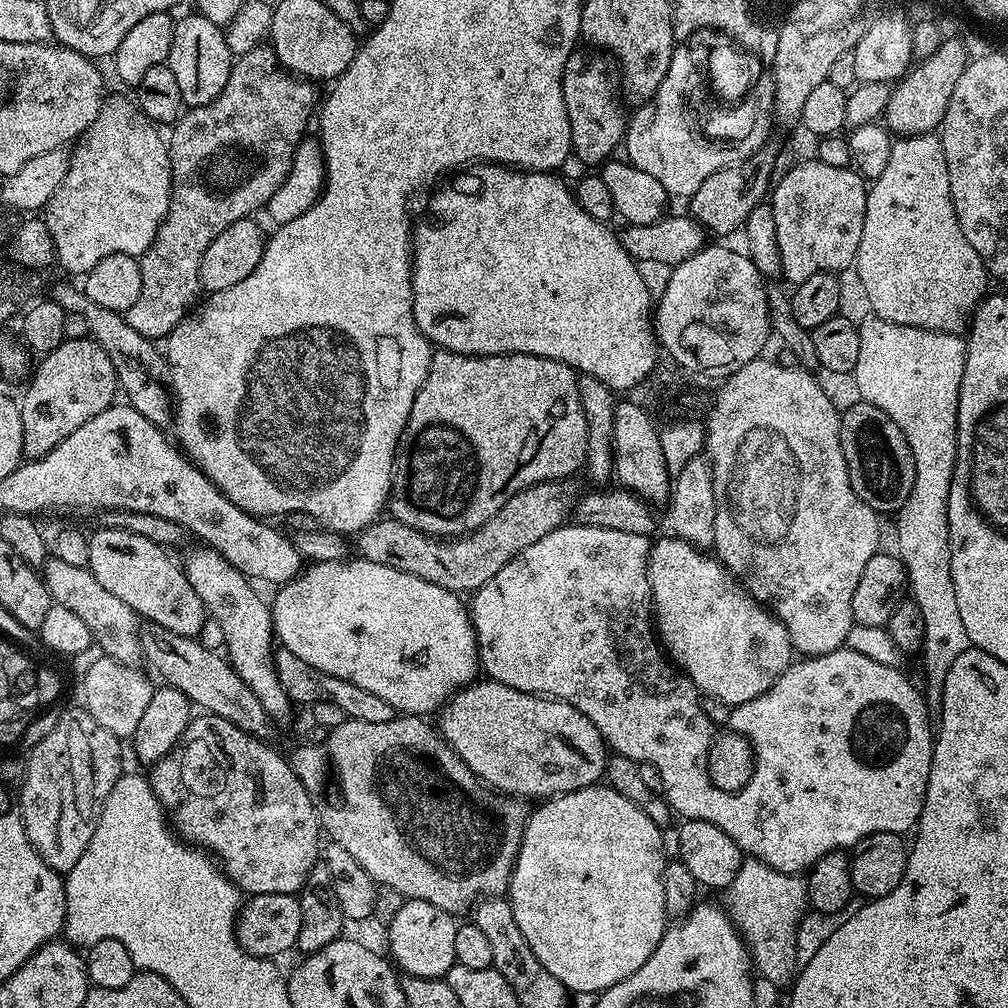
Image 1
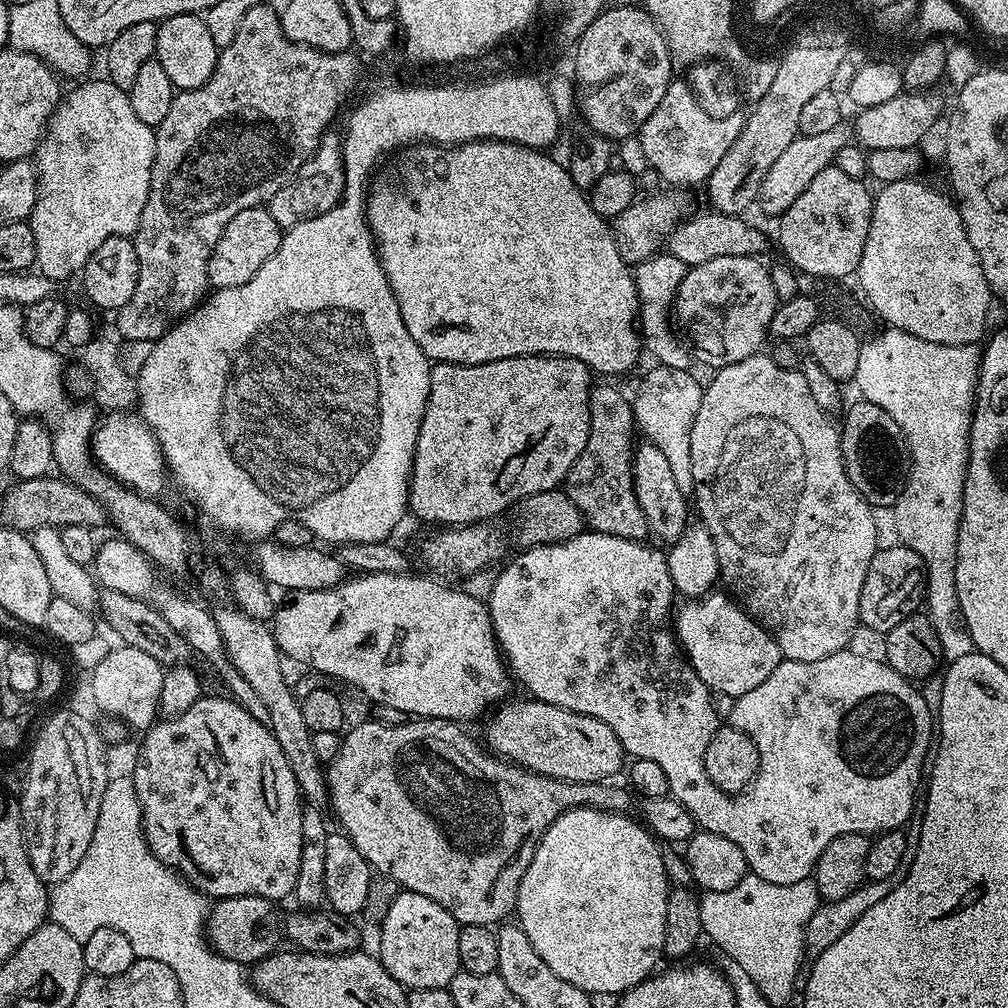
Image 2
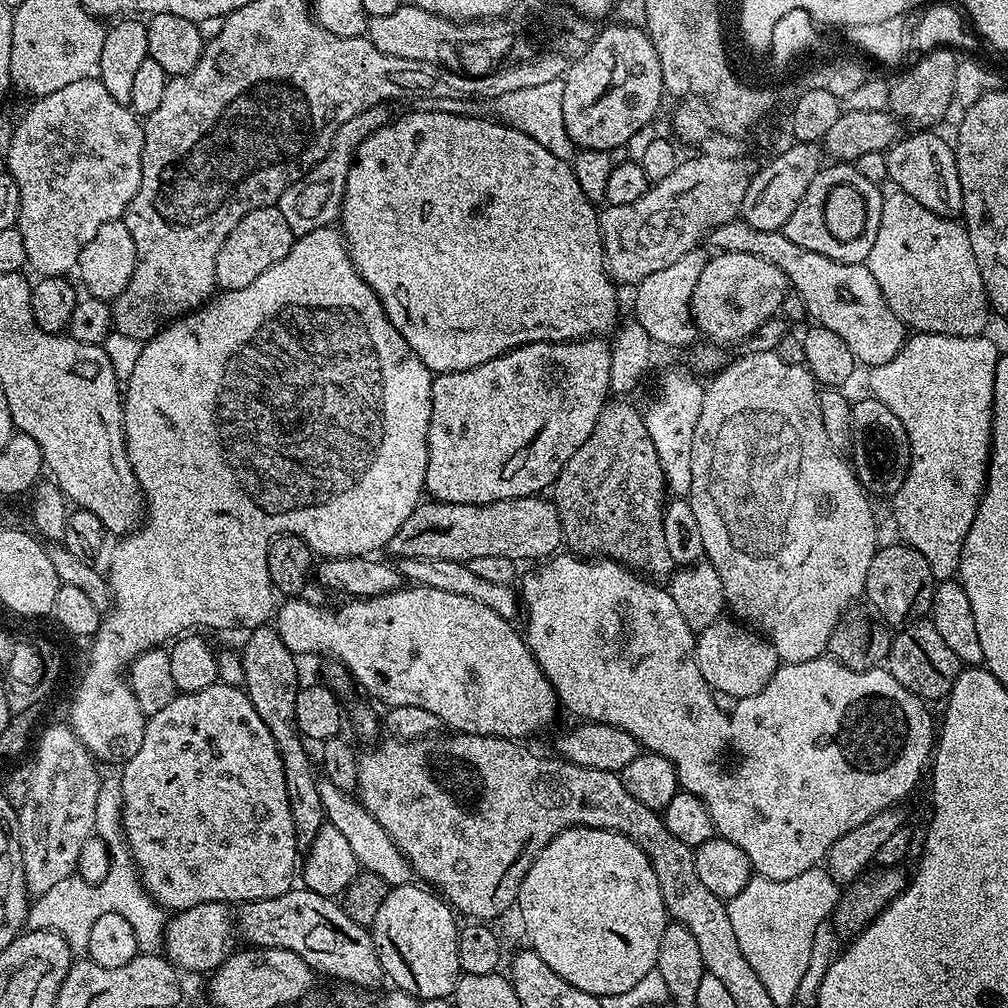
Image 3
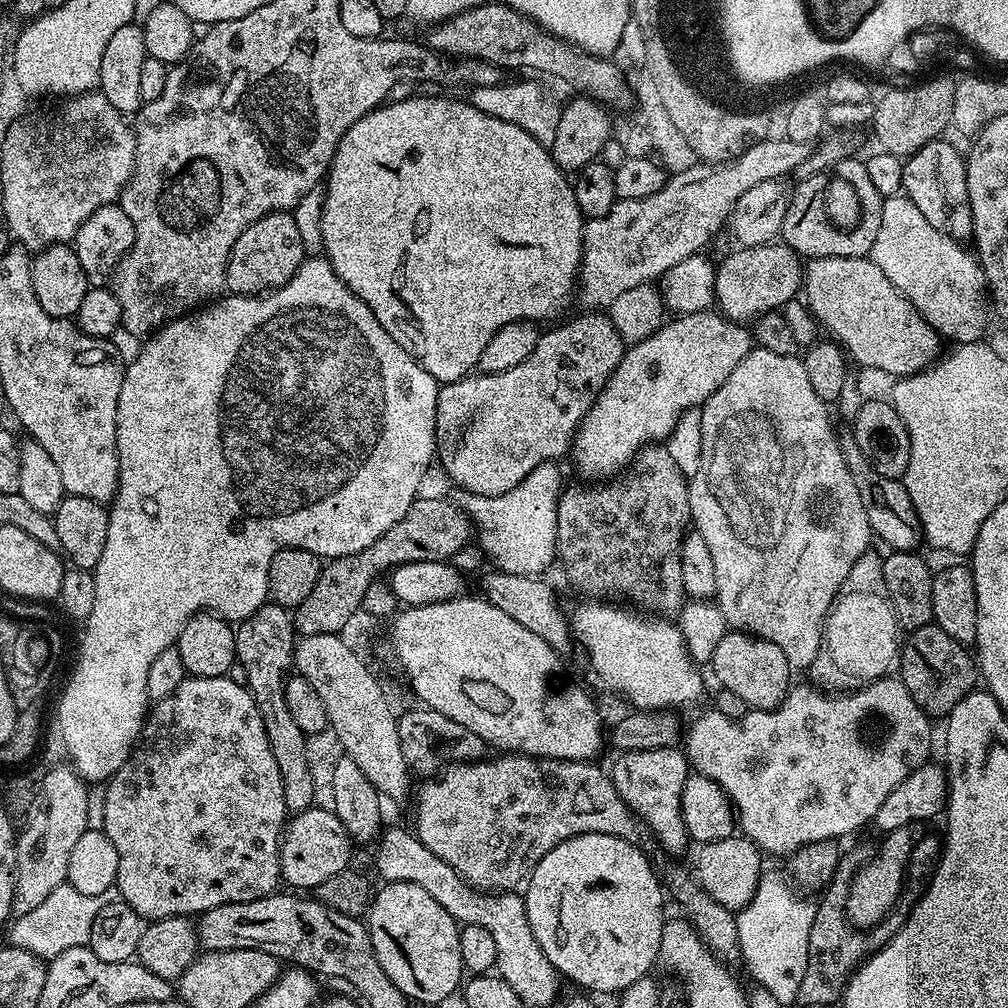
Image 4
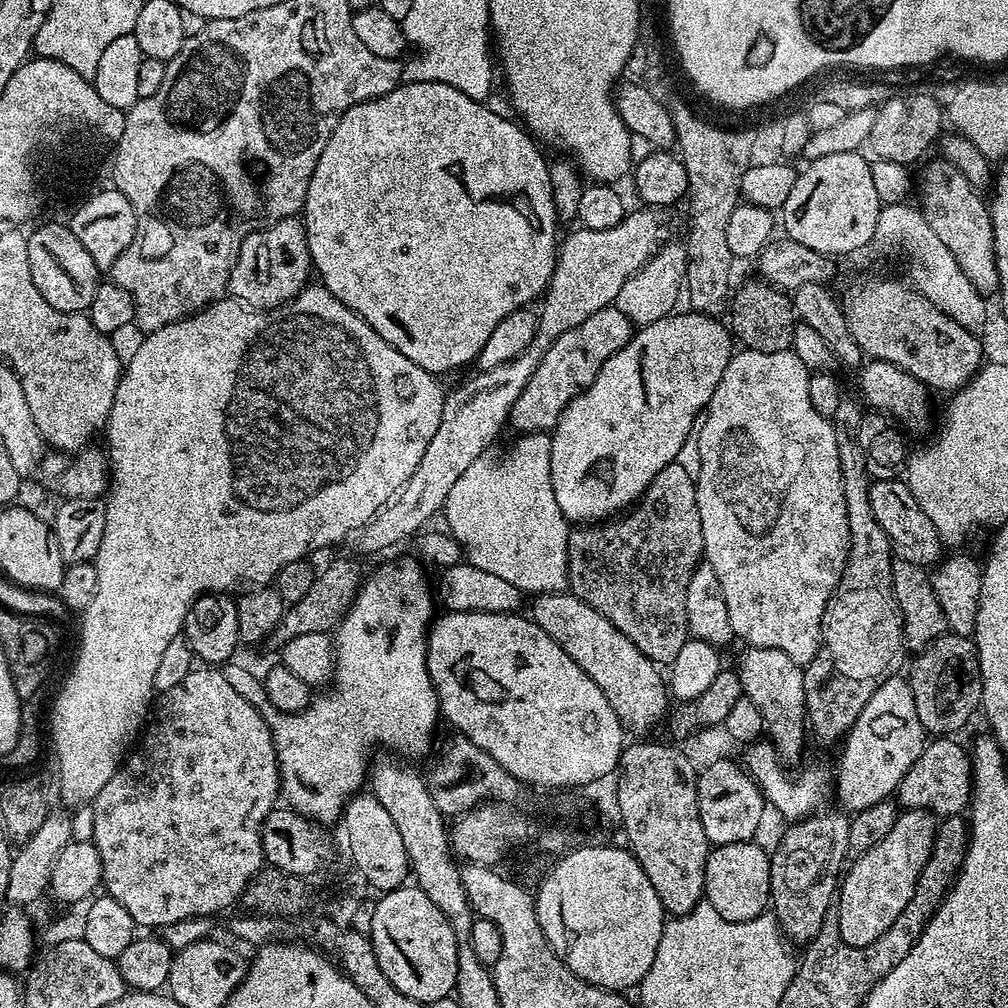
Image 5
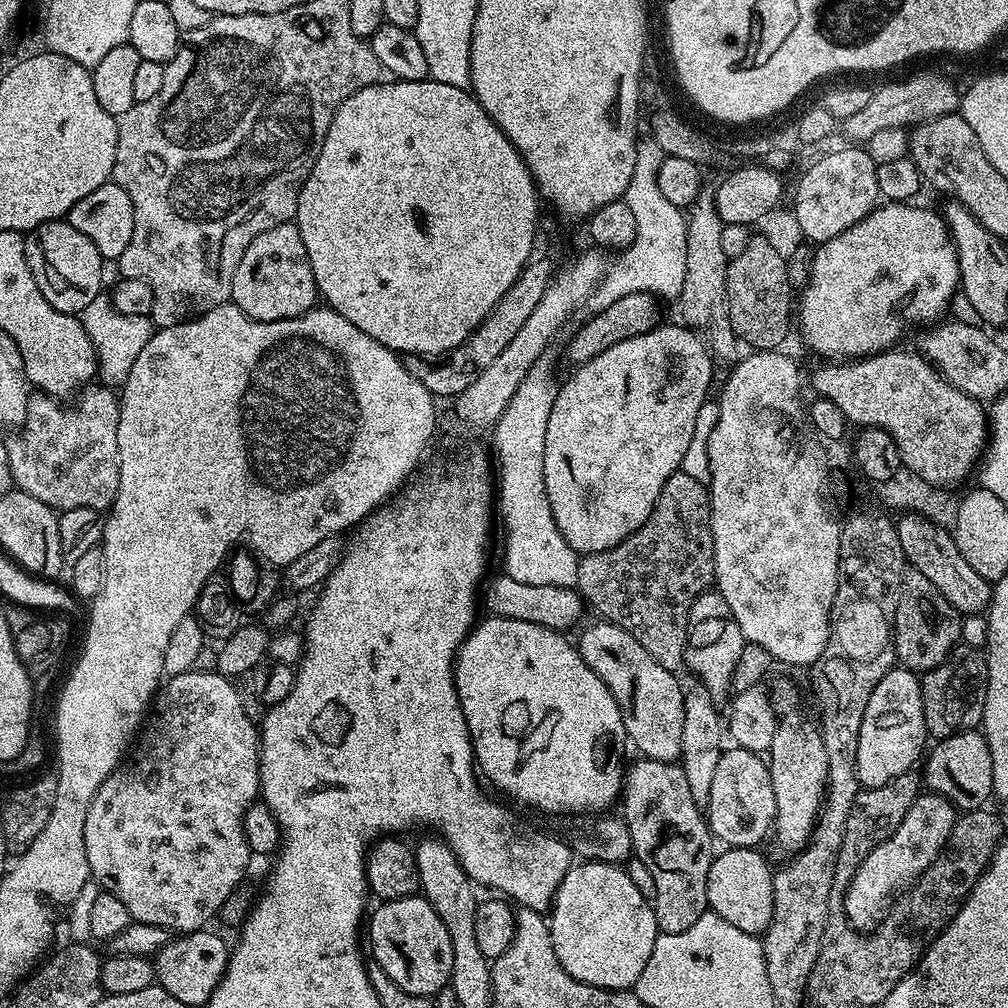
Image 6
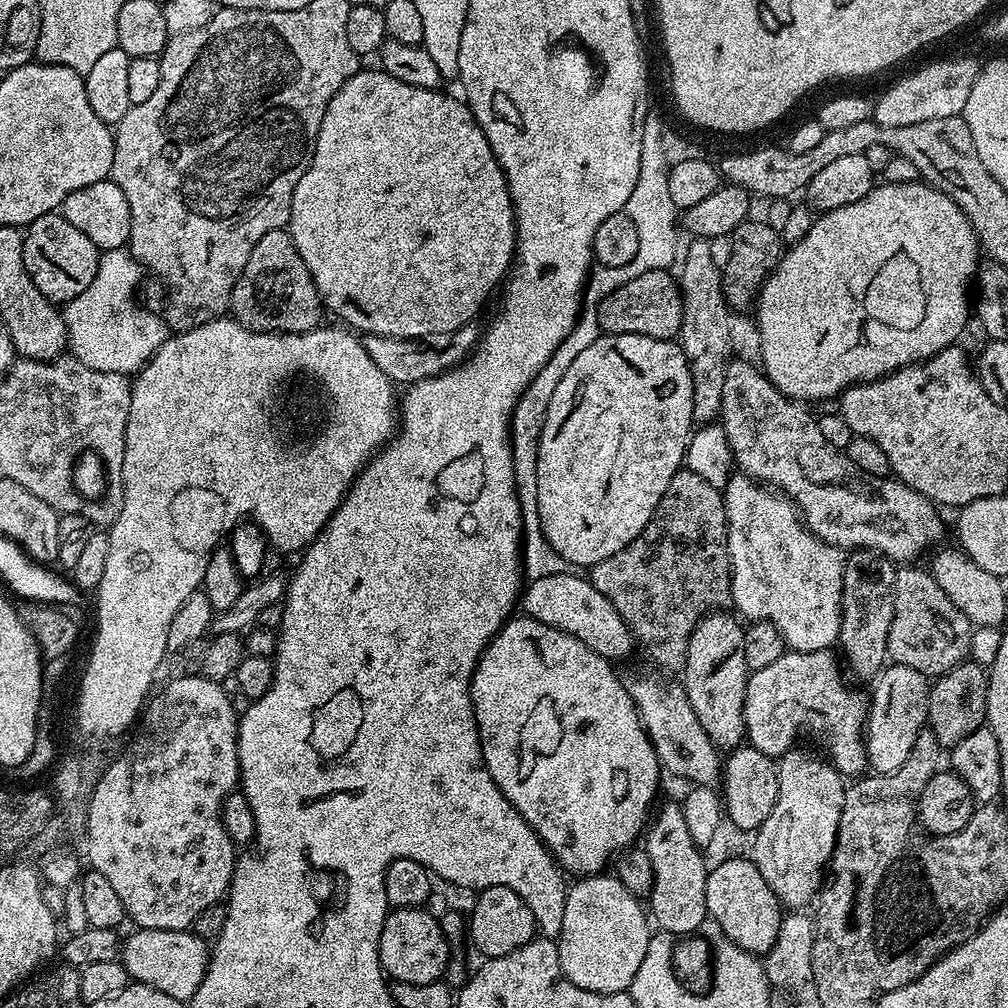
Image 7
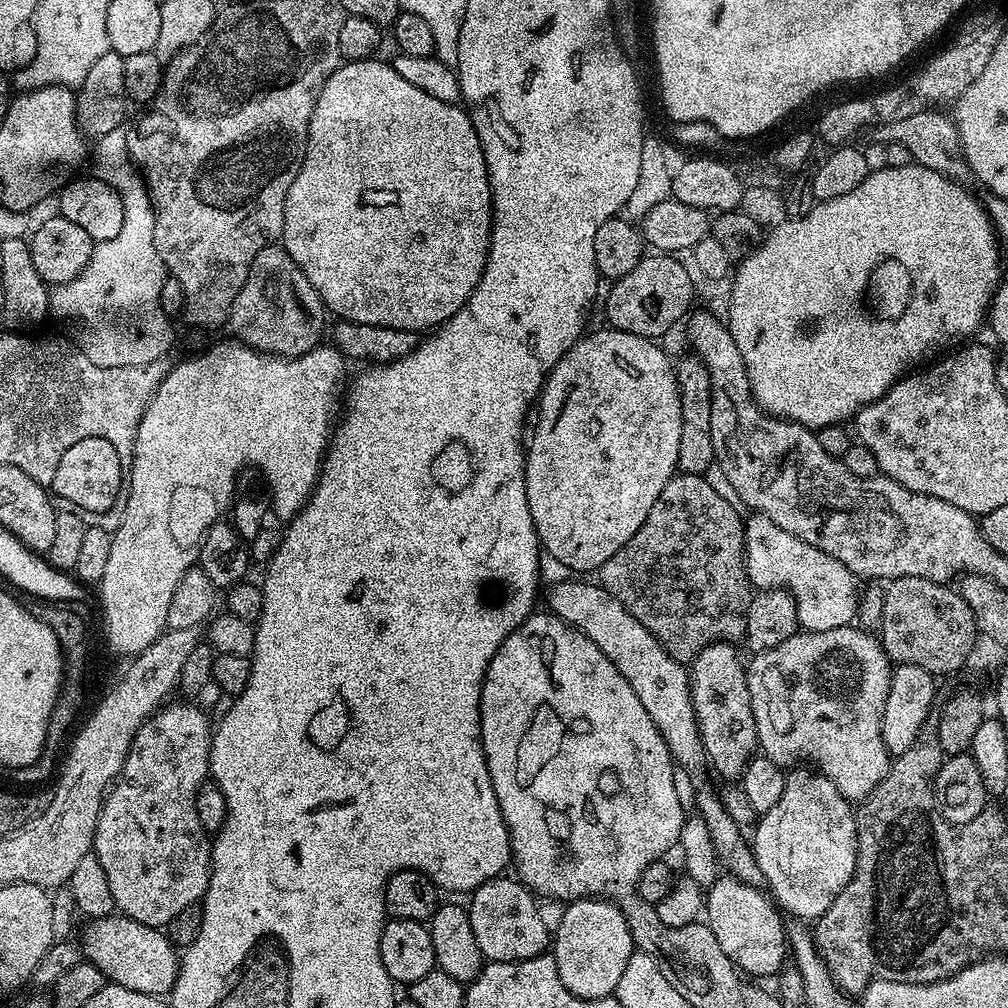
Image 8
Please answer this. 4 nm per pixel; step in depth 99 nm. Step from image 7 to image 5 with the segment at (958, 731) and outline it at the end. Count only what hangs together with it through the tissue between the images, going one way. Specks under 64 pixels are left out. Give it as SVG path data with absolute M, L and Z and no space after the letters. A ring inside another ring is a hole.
M945 634L911 658L912 669L906 673L906 679L914 694L918 722L933 737L951 737L959 728L966 727L968 719L982 708L982 674L975 639Z

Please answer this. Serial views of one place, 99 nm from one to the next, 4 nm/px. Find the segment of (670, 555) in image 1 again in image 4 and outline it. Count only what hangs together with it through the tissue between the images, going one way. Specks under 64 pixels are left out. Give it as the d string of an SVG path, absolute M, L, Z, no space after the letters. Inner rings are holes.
M729 630L718 644L718 650L714 650L710 667L720 683L719 687L738 694L744 705L752 710L774 710L784 701L793 683L794 669L788 663L786 654L782 654L774 642L749 636L746 632Z

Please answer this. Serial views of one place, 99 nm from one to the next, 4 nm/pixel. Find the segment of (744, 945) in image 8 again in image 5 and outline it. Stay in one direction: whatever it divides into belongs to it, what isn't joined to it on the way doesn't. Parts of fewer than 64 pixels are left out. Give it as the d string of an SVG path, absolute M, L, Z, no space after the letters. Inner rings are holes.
M730 842L717 844L708 853L704 871L704 894L706 899L730 923L744 923L756 916L765 915L770 904L770 856L759 848L759 843Z

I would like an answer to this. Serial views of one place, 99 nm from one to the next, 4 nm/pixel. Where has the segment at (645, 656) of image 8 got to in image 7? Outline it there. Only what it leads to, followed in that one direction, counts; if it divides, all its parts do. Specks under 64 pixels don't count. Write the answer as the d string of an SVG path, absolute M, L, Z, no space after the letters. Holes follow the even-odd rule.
M569 570L562 574L549 574L547 578L528 580L522 592L523 615L578 638L578 642L590 646L590 650L605 656L610 662L626 659L634 649L631 630L622 622L618 610L614 610L610 598L599 592L591 579L584 577L583 580L575 574L580 575Z

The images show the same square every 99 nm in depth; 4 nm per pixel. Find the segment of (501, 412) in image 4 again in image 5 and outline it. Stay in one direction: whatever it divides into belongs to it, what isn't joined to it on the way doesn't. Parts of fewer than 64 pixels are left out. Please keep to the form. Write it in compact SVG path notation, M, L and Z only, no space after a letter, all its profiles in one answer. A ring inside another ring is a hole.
M615 306L597 310L581 325L567 330L542 355L534 374L530 374L530 382L526 382L526 390L518 394L518 402L514 402L512 407L511 427L516 427L515 431L520 434L548 432L555 428L562 410L566 410L571 400L588 388L590 382L594 382L606 358L618 354L618 350L630 342L633 334L632 320Z

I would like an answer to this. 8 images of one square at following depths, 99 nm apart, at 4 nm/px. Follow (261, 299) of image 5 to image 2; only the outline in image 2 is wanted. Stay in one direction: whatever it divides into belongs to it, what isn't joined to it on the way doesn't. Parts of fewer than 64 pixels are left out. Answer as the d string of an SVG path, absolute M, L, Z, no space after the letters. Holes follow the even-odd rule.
M261 206L250 210L241 210L234 214L230 222L226 222L226 230L222 230L222 238L214 246L208 259L208 282L213 289L242 286L270 262L272 255L278 250L282 229L271 217L267 207Z

